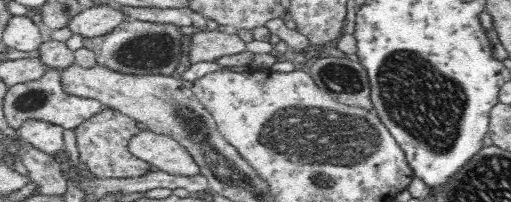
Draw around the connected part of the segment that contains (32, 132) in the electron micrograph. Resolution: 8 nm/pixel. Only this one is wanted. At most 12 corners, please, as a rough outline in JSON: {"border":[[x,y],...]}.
{"border":[[29,120],[17,133],[52,155],[64,148],[62,126]]}

